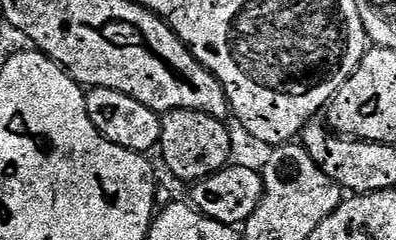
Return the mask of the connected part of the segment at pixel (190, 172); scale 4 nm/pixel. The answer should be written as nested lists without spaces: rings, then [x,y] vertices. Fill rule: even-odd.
[[[178,108],[164,112],[161,116],[161,138],[159,148],[167,168],[179,180],[198,182],[222,168],[228,167],[231,156],[231,132],[224,121],[213,118],[204,112]]]

